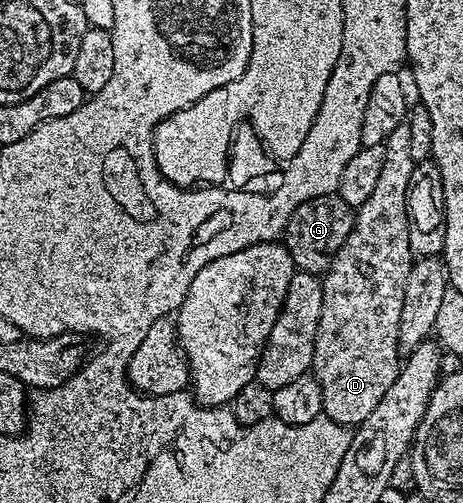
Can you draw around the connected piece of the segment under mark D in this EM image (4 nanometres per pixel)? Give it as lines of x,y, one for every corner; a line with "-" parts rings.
401,125
385,139
385,165
378,177
374,191
355,212
356,223
344,244
336,250
332,264
323,276
324,300
312,346
312,369
322,389
323,418
355,428
382,401
386,389
394,385
402,366
402,350
399,343
399,318
401,316
403,286
410,274
414,256
410,249
407,228
406,193
410,185
410,173
414,162
414,149
410,145
413,128

